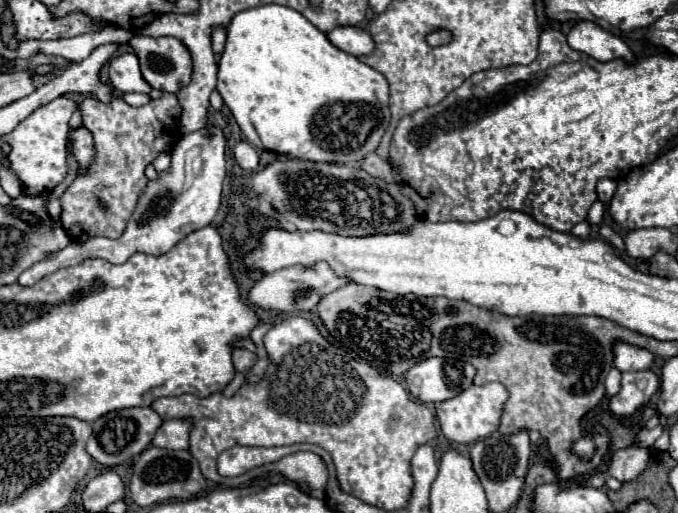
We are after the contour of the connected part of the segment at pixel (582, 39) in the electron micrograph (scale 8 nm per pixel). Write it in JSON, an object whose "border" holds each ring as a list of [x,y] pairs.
{"border":[[[587,20],[573,24],[573,28],[567,32],[567,42],[573,50],[585,52],[599,62],[609,62],[611,58],[627,58],[627,62],[631,62],[633,58],[633,52],[619,36]]]}

